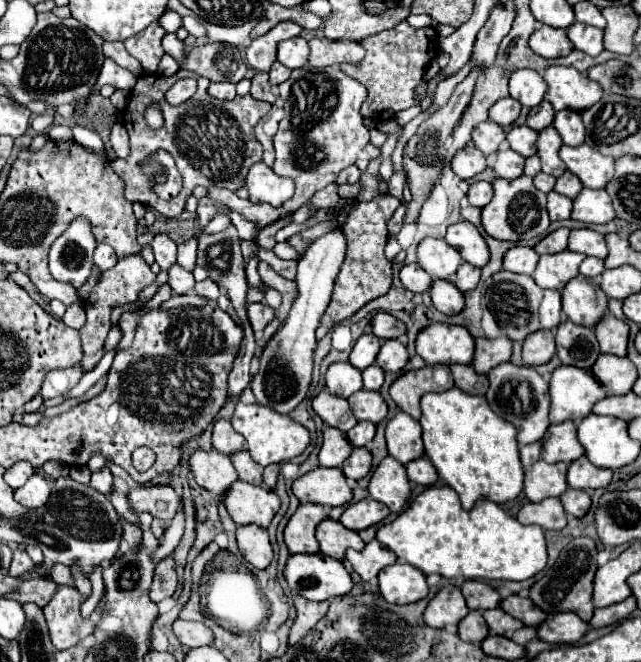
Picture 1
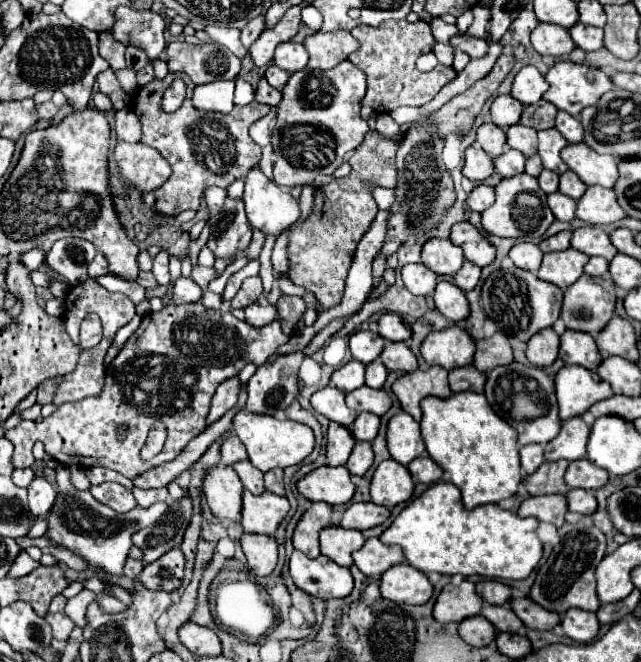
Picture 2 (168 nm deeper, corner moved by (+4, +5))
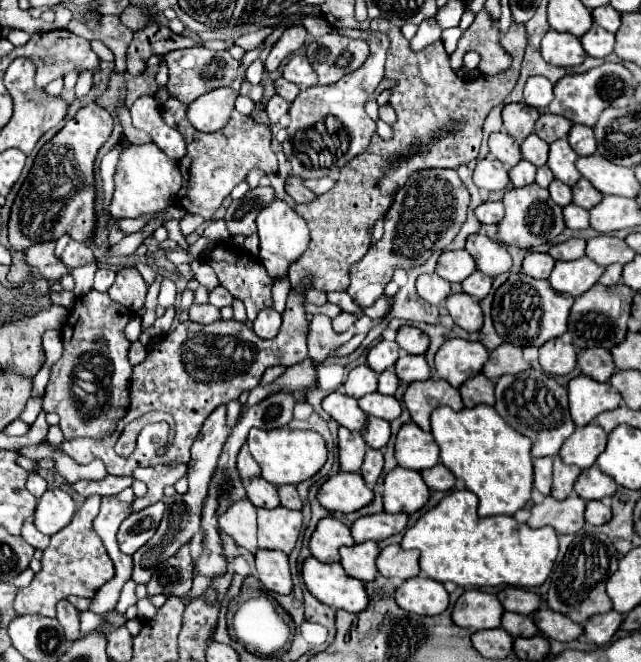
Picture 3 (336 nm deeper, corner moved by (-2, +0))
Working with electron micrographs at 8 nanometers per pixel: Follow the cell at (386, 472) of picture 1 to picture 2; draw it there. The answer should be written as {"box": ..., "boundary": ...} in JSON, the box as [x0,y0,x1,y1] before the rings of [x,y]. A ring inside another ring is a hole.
{"box":[371,458,415,508],"boundary":[[[389,458],[377,466],[371,478],[371,500],[375,504],[393,508],[407,502],[413,494],[413,488],[415,486],[407,466]]]}

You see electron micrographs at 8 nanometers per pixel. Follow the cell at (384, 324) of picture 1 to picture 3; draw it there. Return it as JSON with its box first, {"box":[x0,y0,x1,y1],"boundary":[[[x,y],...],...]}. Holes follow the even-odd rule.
{"box":[397,325,429,355],"boundary":[[[403,325],[397,333],[397,345],[409,355],[423,355],[429,349],[429,337],[413,325]]]}

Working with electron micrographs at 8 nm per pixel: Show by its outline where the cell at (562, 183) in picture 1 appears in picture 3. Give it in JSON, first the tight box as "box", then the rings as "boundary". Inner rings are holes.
{"box":[573,177,603,209],"boundary":[[[581,177],[573,187],[573,203],[583,209],[593,209],[599,199],[603,199],[603,193],[599,193],[585,177]]]}

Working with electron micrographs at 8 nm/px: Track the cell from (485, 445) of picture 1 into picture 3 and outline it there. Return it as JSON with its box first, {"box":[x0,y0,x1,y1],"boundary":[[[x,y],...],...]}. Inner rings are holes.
{"box":[431,405,533,517],"boundary":[[[491,405],[463,411],[439,407],[431,413],[431,433],[441,449],[441,463],[479,497],[479,517],[515,515],[529,501],[533,489],[531,441],[511,429]]]}

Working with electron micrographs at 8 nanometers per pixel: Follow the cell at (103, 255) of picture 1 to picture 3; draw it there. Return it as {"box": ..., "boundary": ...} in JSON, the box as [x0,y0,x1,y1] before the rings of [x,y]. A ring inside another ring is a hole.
{"box":[95,269,115,291],"boundary":[[[97,269],[95,273],[95,289],[107,291],[115,283],[115,273],[111,269]]]}

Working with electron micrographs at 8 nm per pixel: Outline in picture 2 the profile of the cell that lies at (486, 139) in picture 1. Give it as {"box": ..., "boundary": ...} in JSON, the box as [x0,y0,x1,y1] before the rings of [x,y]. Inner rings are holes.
{"box":[477,124,505,158],"boundary":[[[481,124],[477,128],[477,142],[491,158],[497,158],[505,150],[505,132],[495,124]]]}

